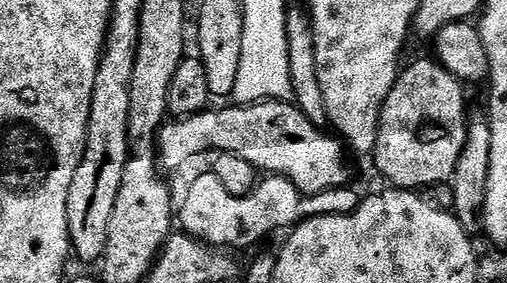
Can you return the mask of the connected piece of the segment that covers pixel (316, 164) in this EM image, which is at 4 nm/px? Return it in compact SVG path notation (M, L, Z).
M265 99L263 102L231 105L225 110L208 108L203 113L165 121L158 135L158 158L163 169L174 172L181 167L185 159L195 153L224 151L242 156L242 159L248 161L257 171L290 179L306 196L321 194L327 190L339 190L351 183L348 181L352 178L352 166L348 163L349 151L345 143L335 133L325 132L321 127L310 124L310 120L306 120L304 113L291 101Z

